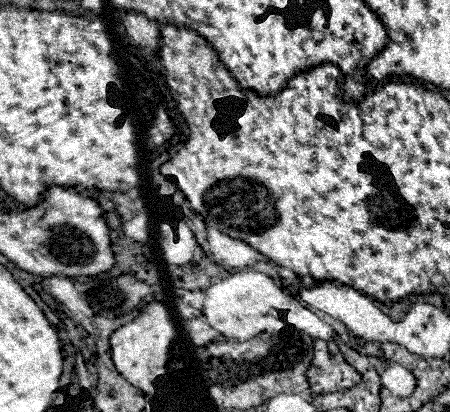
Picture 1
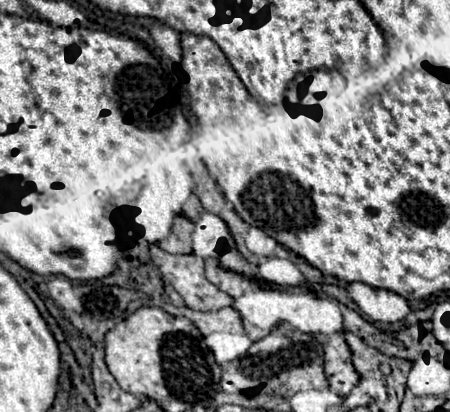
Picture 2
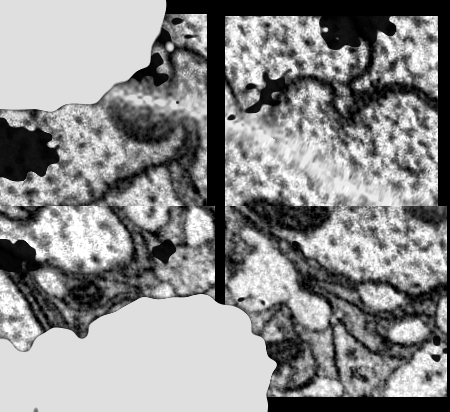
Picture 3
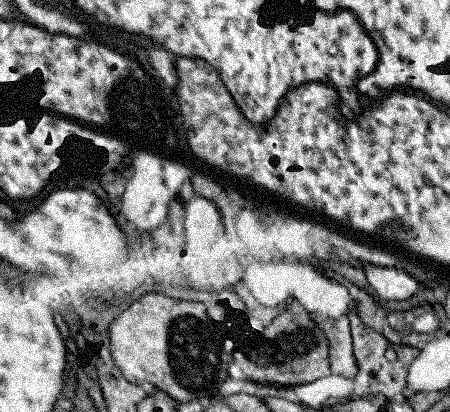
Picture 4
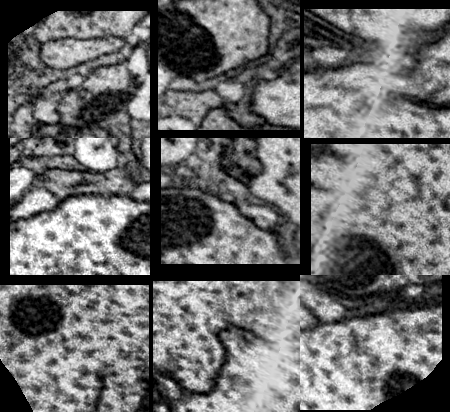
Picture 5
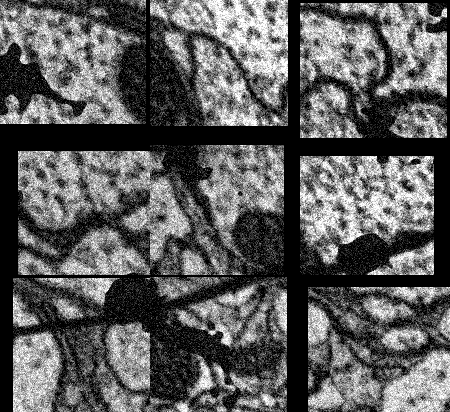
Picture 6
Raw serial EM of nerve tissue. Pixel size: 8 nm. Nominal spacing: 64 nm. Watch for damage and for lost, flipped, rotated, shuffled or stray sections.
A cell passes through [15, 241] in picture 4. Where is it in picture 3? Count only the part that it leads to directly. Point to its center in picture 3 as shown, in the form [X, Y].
[76, 232]

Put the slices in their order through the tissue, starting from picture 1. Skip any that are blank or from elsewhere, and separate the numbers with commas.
1, 2, 4, 3, 6, 5

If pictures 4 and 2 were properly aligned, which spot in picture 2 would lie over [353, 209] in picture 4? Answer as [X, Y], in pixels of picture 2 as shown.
[380, 181]

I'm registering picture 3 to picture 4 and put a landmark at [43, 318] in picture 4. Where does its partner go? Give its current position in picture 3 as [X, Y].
[27, 318]

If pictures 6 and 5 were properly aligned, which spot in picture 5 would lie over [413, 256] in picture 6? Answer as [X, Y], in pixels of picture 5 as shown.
[19, 290]

